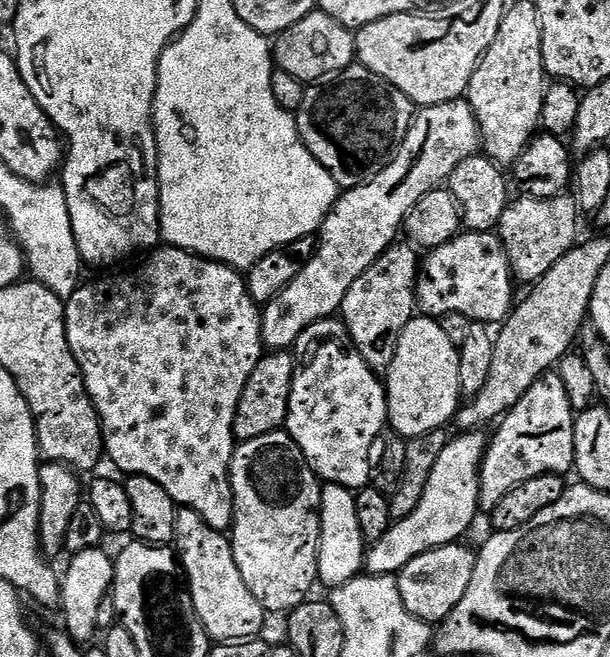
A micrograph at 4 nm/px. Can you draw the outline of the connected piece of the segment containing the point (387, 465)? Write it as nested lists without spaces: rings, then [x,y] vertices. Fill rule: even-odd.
[[[435,428],[409,440],[397,436],[391,430],[383,433],[382,447],[374,460],[371,487],[376,488],[383,496],[390,497],[390,518],[394,522],[414,514],[414,506],[418,506],[418,502],[422,500],[426,482],[430,482],[430,473],[434,470],[438,457],[442,455],[442,450],[446,450],[448,445],[450,436],[446,433],[444,428]]]

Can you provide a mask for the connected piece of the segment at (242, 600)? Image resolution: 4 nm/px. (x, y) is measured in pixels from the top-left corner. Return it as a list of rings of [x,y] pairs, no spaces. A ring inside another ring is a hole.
[[[180,508],[176,514],[175,551],[186,577],[194,610],[206,630],[209,641],[250,640],[261,635],[266,613],[250,594],[250,586],[242,582],[238,562],[234,562],[232,541],[225,533],[214,530],[194,510]]]

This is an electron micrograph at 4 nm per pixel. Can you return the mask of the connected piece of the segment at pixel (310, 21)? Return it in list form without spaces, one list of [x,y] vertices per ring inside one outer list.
[[[313,10],[275,37],[272,54],[275,67],[286,70],[286,74],[294,74],[294,78],[301,82],[320,82],[353,64],[356,60],[356,37],[353,29],[330,18],[330,14]]]

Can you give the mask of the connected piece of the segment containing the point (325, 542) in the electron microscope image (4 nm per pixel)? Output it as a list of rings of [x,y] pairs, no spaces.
[[[324,484],[320,490],[320,549],[318,550],[319,583],[325,584],[328,590],[340,588],[355,576],[361,575],[366,555],[366,541],[362,534],[362,526],[358,526],[358,506],[353,489],[343,488],[337,484]]]

